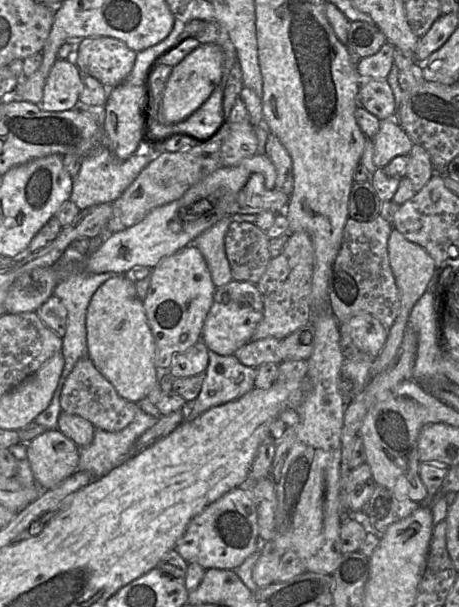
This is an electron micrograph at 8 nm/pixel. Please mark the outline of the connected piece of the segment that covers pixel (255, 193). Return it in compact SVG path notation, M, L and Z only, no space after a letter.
M252 174L233 202L233 214L258 215L265 211L283 213L290 196L278 189L267 190L262 174Z

